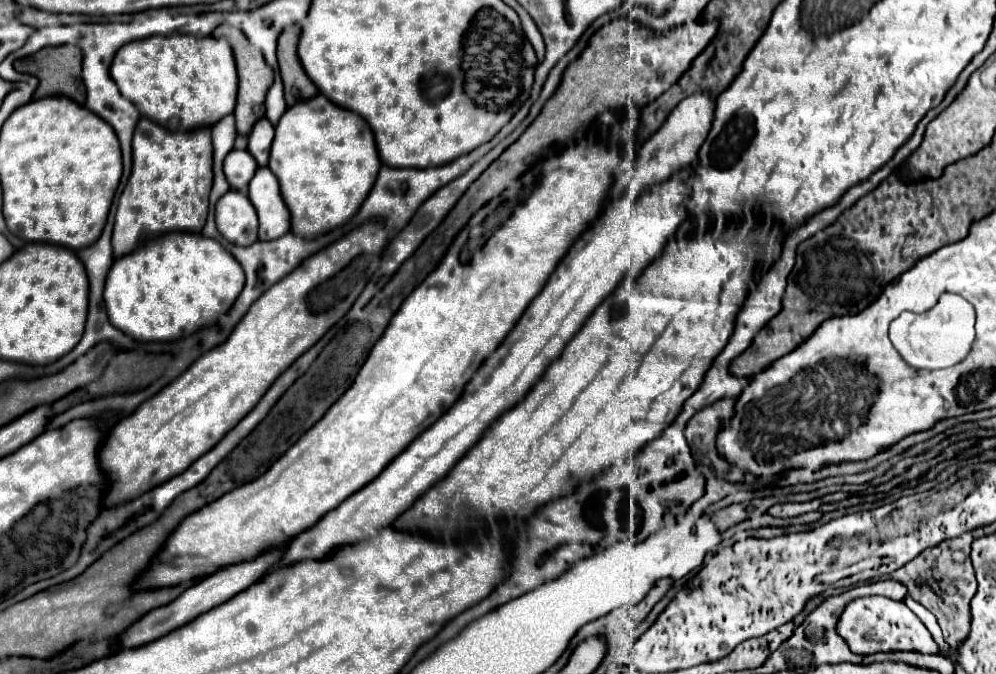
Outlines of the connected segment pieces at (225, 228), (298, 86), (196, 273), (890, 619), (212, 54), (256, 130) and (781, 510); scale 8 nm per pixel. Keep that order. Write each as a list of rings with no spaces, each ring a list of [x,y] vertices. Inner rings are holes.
[[[228,190],[218,200],[216,226],[228,242],[252,244],[258,240],[258,216],[244,192]]]
[[[298,24],[284,28],[282,34],[278,36],[278,66],[280,66],[280,76],[284,82],[284,94],[286,94],[288,106],[318,94],[318,88],[312,84],[312,80],[306,76],[300,64],[300,58],[296,52],[298,40],[300,40]]]
[[[168,232],[112,262],[104,300],[116,328],[140,342],[170,342],[212,324],[244,288],[244,270],[226,248],[202,234]]]
[[[868,596],[850,602],[838,618],[836,632],[856,654],[876,652],[917,651],[922,654],[942,654],[927,628],[914,616],[904,602],[894,602],[882,596]]]
[[[178,34],[132,40],[116,52],[110,76],[142,116],[148,116],[168,130],[212,126],[226,114],[232,114],[236,106],[236,64],[232,48],[224,38]]]
[[[262,118],[254,124],[252,132],[248,134],[248,152],[256,158],[260,166],[268,164],[268,152],[274,140],[274,126],[268,122],[268,118]]]
[[[786,502],[786,504],[776,504],[768,510],[768,514],[774,518],[794,518],[794,516],[800,516],[806,512],[808,512],[808,502],[804,502],[804,504]]]

